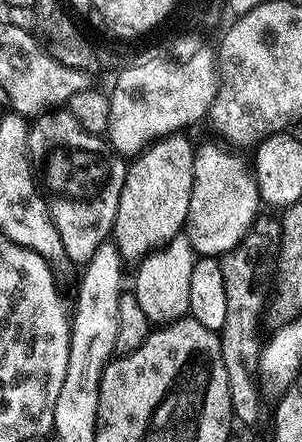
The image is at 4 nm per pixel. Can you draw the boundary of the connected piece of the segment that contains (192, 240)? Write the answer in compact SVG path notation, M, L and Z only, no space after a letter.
M214 143L197 146L192 160L192 192L186 222L186 238L193 251L200 257L222 257L227 251L240 246L245 236L251 232L248 230L252 227L252 218L255 217L256 210L262 207L260 190L256 187L256 180L249 164L247 167L243 157L240 156L243 154L227 149L225 146L219 146Z

